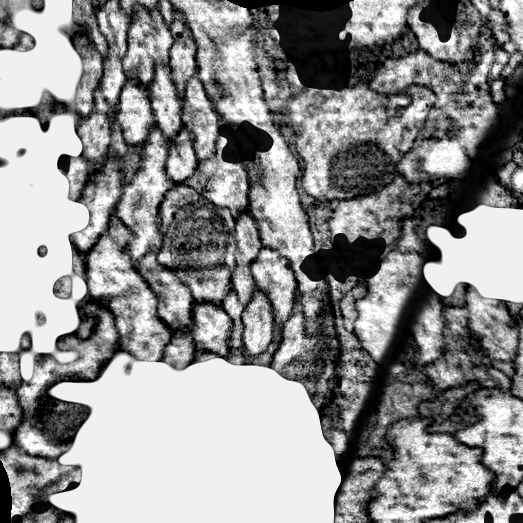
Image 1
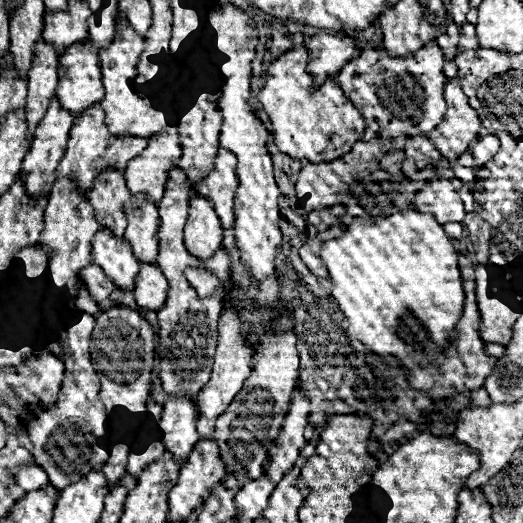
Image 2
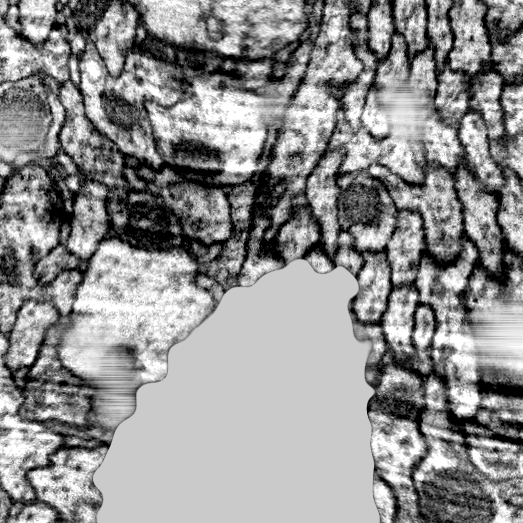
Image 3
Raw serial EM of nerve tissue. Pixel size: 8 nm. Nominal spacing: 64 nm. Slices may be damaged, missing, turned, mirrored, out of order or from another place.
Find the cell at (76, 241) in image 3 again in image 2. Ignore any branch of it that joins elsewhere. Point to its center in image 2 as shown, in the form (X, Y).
(440, 198)

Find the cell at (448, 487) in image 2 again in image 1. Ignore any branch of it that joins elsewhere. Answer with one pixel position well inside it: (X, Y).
(437, 475)

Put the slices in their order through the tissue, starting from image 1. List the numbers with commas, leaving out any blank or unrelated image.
1, 3, 2

